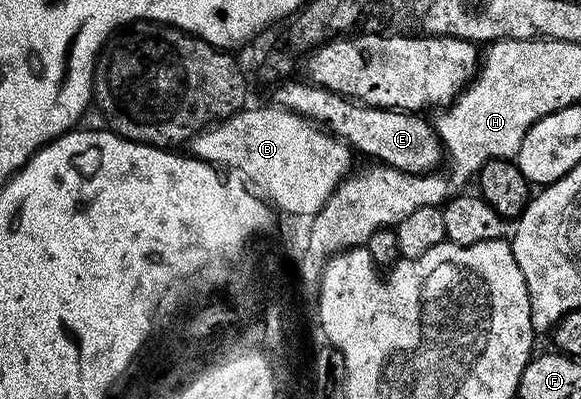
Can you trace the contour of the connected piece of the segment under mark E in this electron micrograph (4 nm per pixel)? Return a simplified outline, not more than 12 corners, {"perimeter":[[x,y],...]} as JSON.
{"perimeter":[[304,80],[278,84],[282,109],[404,173],[443,161],[417,111],[362,105]]}

